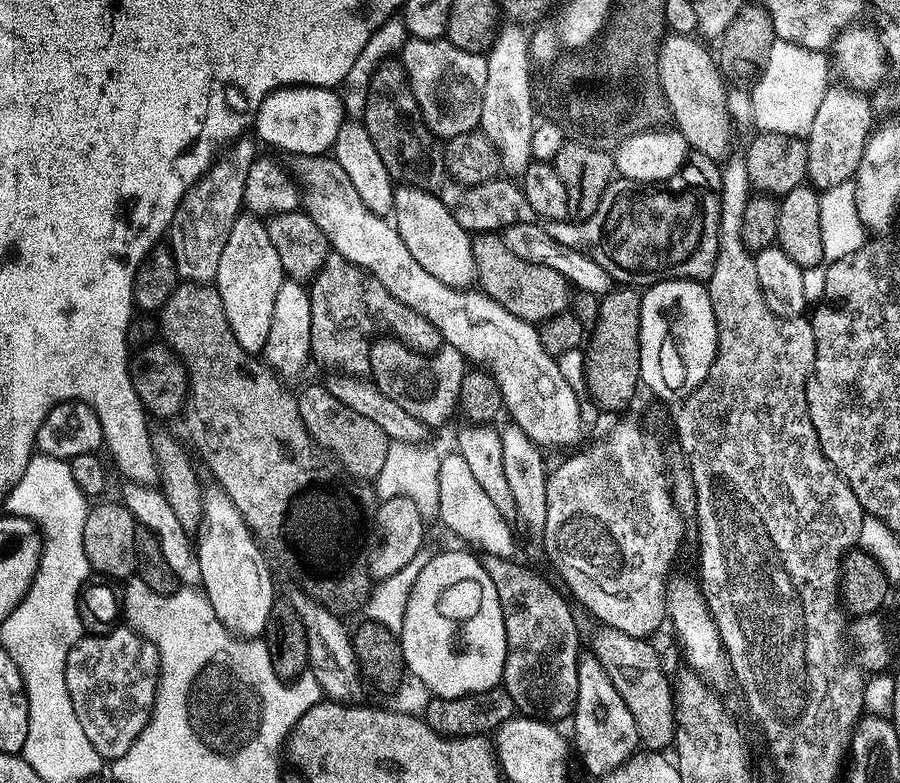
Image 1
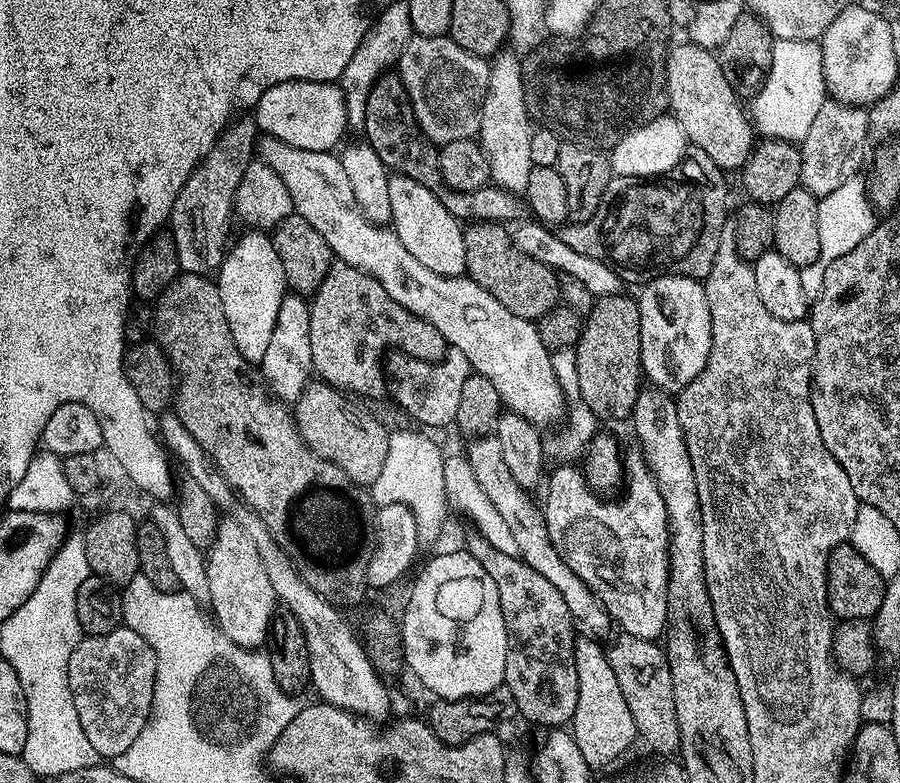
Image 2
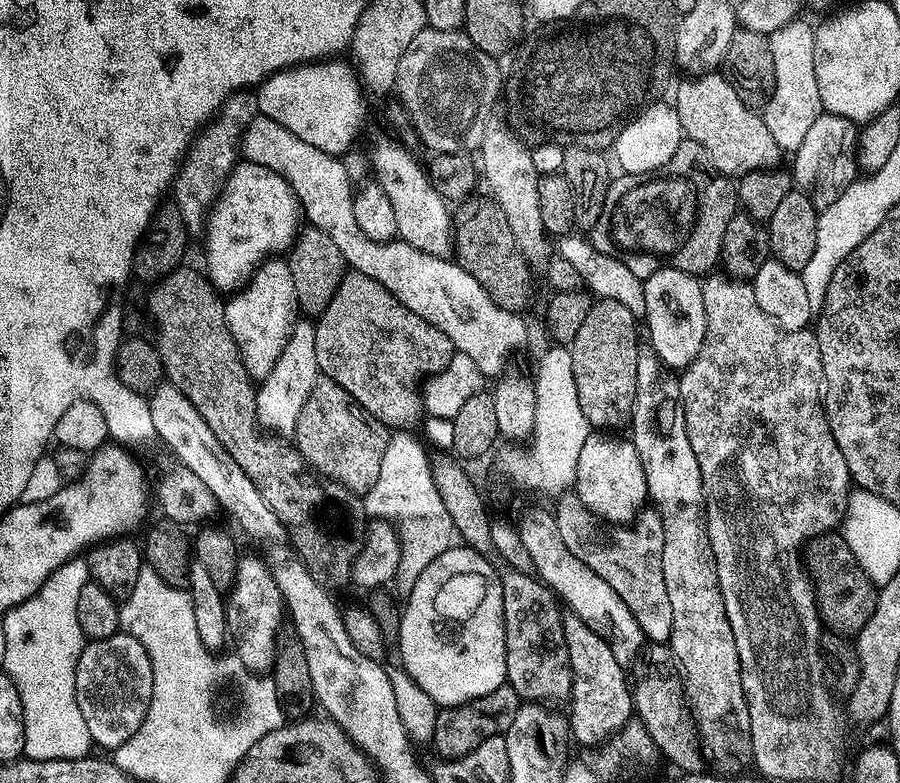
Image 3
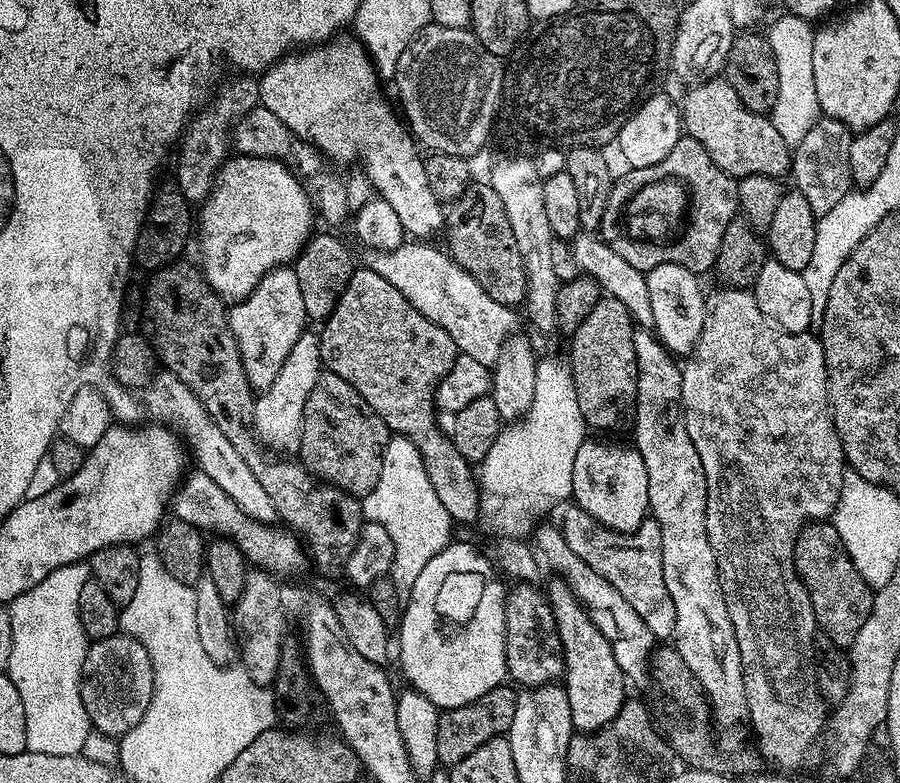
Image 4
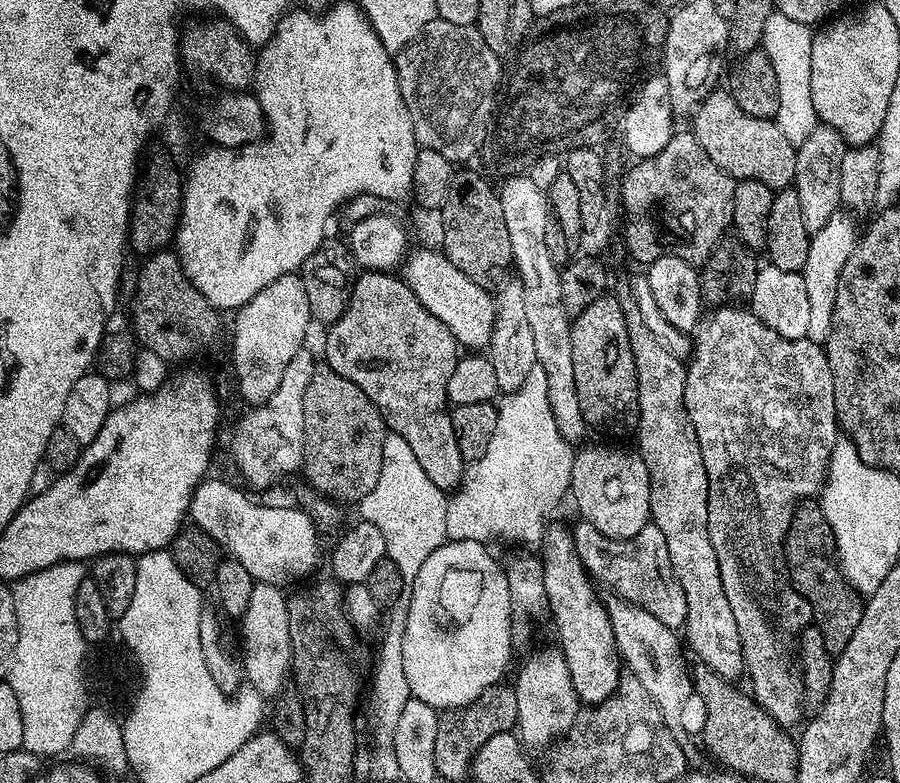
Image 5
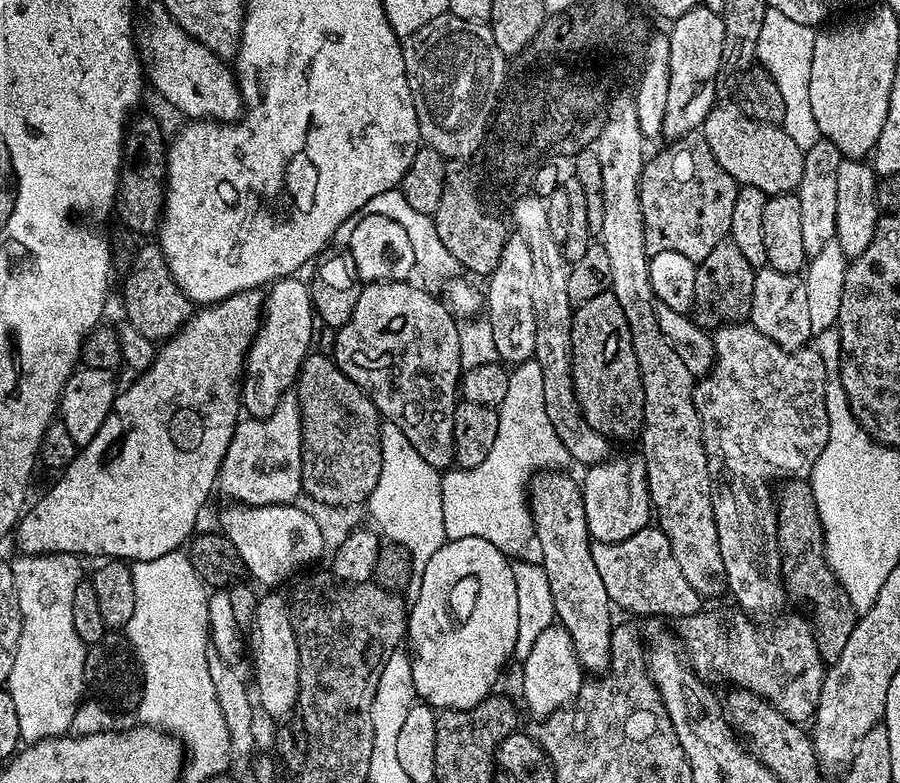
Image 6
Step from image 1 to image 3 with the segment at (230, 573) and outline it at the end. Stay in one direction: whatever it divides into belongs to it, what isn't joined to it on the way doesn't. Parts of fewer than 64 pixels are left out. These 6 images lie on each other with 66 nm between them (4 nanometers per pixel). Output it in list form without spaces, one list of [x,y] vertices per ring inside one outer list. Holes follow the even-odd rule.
[[[241,555],[236,561],[236,577],[226,593],[226,618],[231,643],[241,660],[253,670],[271,669],[274,662],[276,631],[285,619],[286,611],[282,594],[265,561],[259,556]]]

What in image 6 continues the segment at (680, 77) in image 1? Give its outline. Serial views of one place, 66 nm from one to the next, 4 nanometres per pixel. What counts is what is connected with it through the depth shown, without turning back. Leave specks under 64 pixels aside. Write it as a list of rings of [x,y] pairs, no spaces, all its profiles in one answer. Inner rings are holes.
[[[717,103],[704,120],[702,135],[706,142],[710,142],[710,150],[714,158],[718,158],[718,166],[722,166],[722,170],[726,170],[737,185],[754,186],[770,197],[784,192],[795,193],[802,182],[805,149],[800,148],[790,134],[786,134],[783,126],[750,118],[739,103]]]

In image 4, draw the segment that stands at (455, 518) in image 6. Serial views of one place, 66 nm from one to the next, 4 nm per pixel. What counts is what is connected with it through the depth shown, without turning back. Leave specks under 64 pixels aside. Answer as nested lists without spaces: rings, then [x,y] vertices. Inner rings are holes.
[[[554,357],[537,359],[534,398],[522,422],[501,427],[490,454],[478,464],[478,487],[480,490],[479,523],[485,524],[490,531],[515,540],[531,537],[534,529],[545,519],[544,516],[555,504],[563,505],[572,495],[574,458],[578,448],[586,439],[584,415],[578,406],[576,387],[572,381],[569,365]]]

